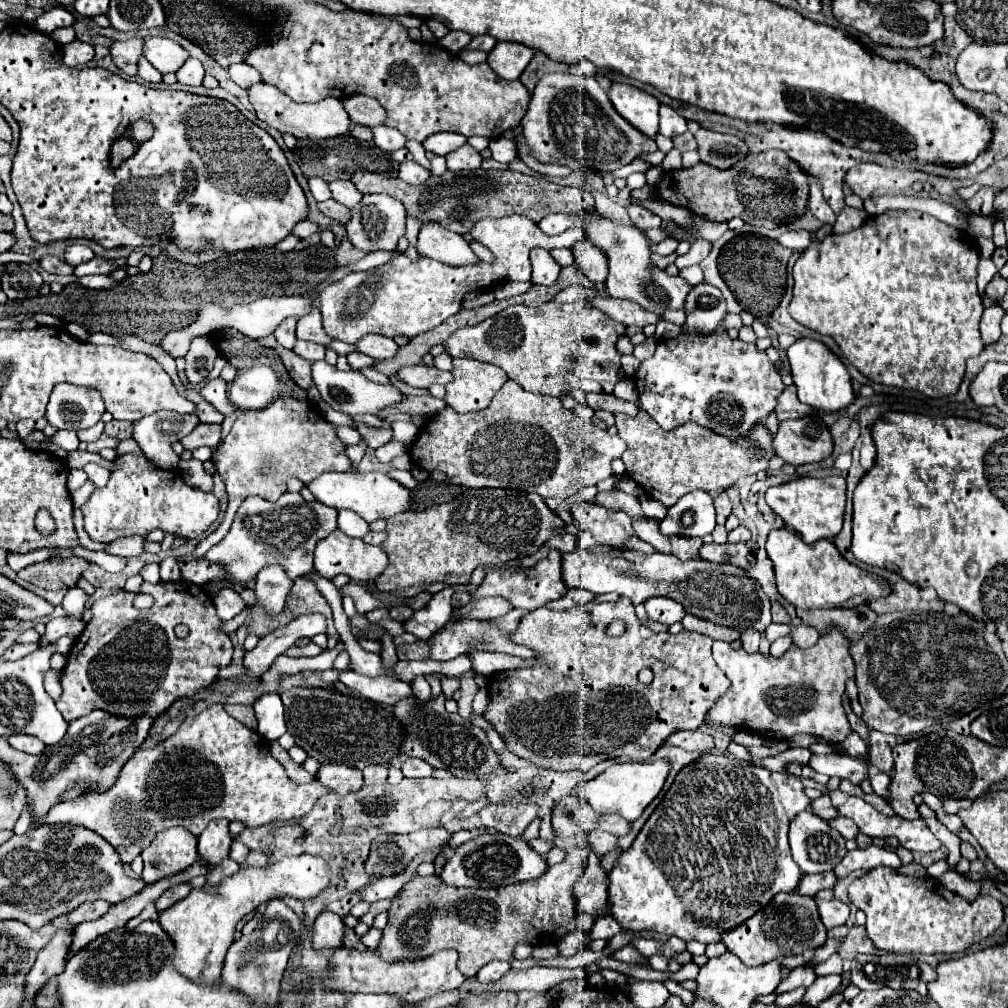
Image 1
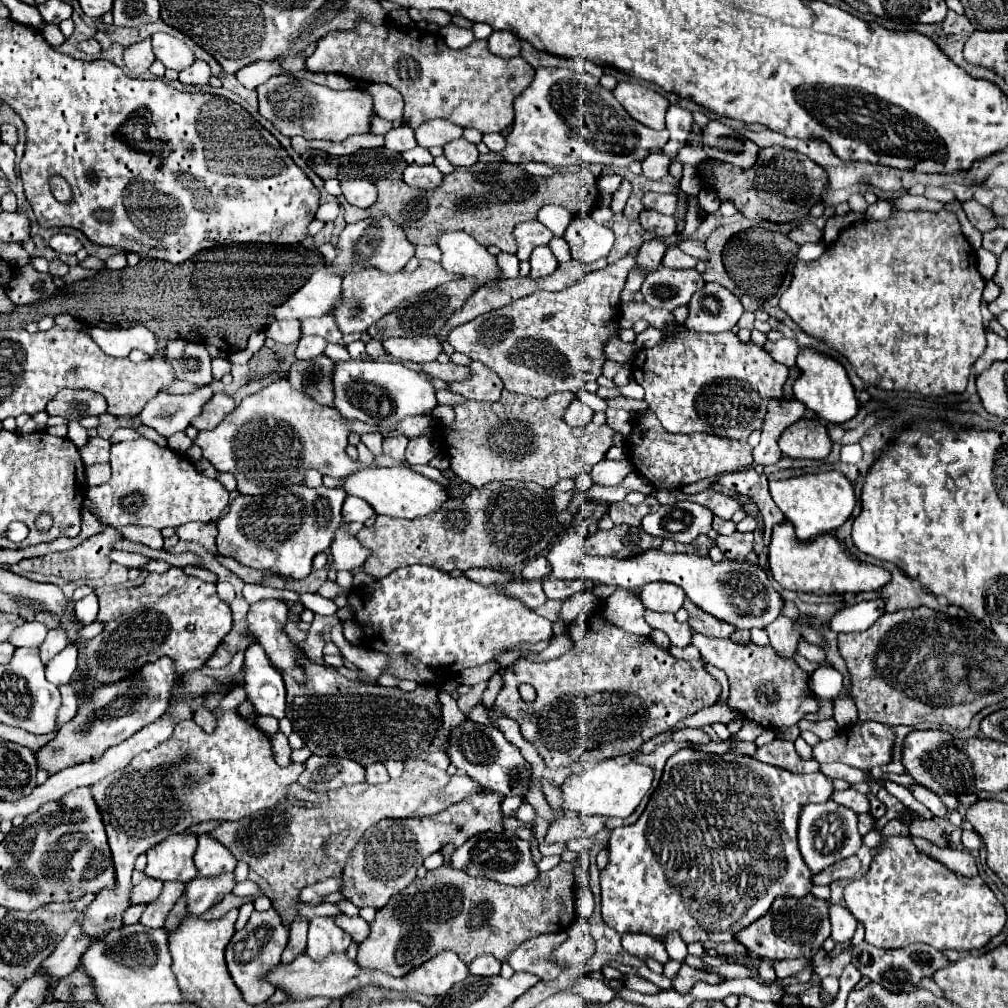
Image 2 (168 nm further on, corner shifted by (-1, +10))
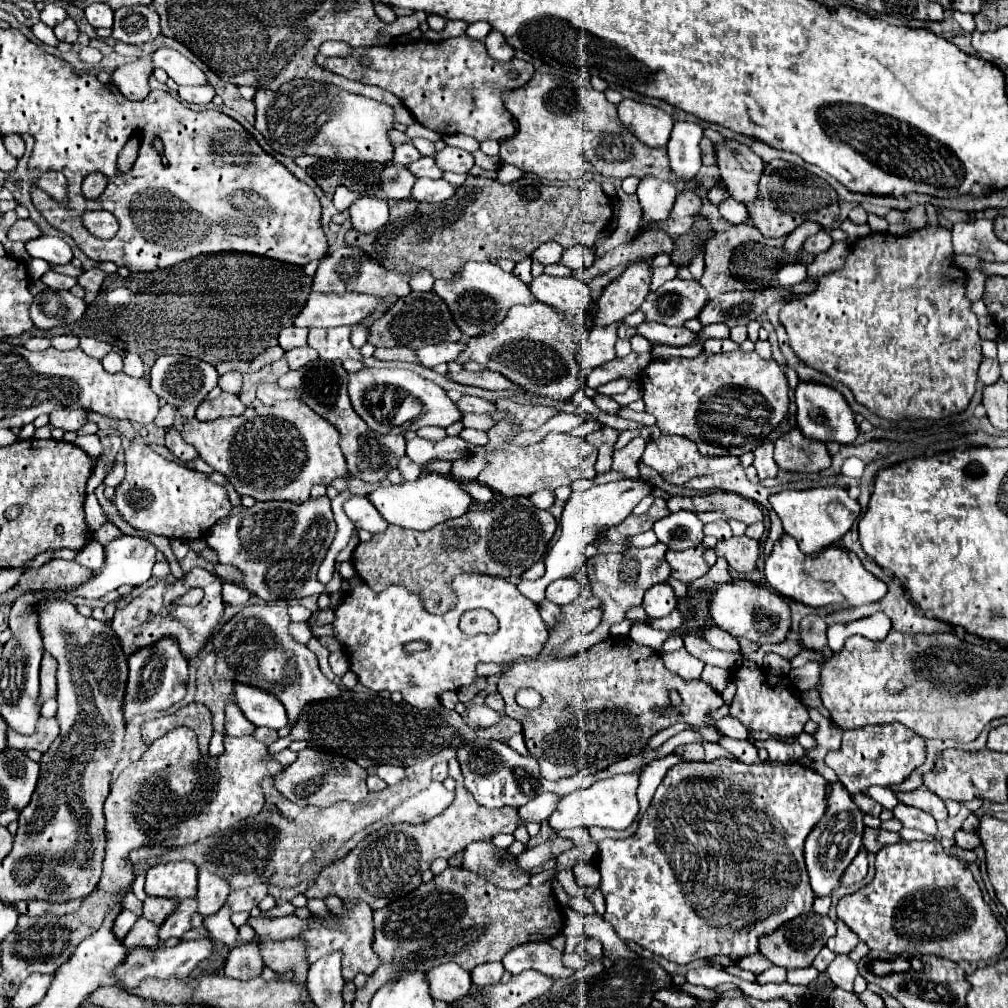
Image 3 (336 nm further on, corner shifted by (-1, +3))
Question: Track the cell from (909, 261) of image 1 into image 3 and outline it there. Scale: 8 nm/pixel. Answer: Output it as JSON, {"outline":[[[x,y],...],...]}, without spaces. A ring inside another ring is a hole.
{"outline":[[[925,226],[909,236],[893,236],[889,232],[873,232],[865,238],[859,238],[857,242],[851,244],[849,256],[845,258],[845,264],[835,270],[835,272],[827,272],[817,280],[817,288],[809,294],[793,294],[785,306],[779,312],[779,320],[787,330],[789,336],[789,346],[795,350],[795,354],[807,364],[813,366],[825,374],[829,374],[831,378],[843,382],[845,386],[849,386],[857,398],[857,402],[861,402],[863,406],[867,406],[871,412],[875,412],[881,418],[889,418],[889,420],[901,420],[901,418],[945,418],[949,414],[955,412],[963,412],[971,400],[971,396],[975,394],[975,384],[977,384],[977,368],[983,360],[981,354],[981,336],[979,336],[979,320],[977,316],[971,312],[971,300],[965,294],[965,282],[967,282],[967,272],[963,268],[959,268],[953,260],[955,252],[953,252],[953,244],[951,244],[951,230],[945,226]]]}

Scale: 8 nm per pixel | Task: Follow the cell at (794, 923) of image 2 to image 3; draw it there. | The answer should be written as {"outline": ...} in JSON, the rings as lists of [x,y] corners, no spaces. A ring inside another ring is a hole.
{"outline":[[[809,912],[807,916],[799,916],[791,922],[785,922],[773,934],[765,934],[759,938],[759,952],[769,958],[775,966],[781,968],[807,968],[813,964],[819,950],[827,944],[827,940],[835,936],[835,922],[829,916],[821,916]]]}

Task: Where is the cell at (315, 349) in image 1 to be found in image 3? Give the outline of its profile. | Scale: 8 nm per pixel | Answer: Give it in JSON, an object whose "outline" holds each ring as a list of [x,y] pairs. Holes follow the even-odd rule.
{"outline":[[[303,346],[303,348],[289,350],[285,356],[287,356],[287,362],[289,362],[289,368],[291,370],[299,370],[305,364],[317,360],[319,358],[319,352],[315,352],[315,348],[311,348],[311,346]]]}

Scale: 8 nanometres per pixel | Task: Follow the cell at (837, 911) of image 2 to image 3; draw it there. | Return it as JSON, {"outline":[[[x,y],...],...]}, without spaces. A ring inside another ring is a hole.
{"outline":[[[837,920],[837,934],[833,938],[829,938],[827,948],[833,950],[835,954],[849,954],[855,946],[857,946],[859,938],[855,936],[855,932],[851,928],[847,928],[847,924],[843,920]]]}

